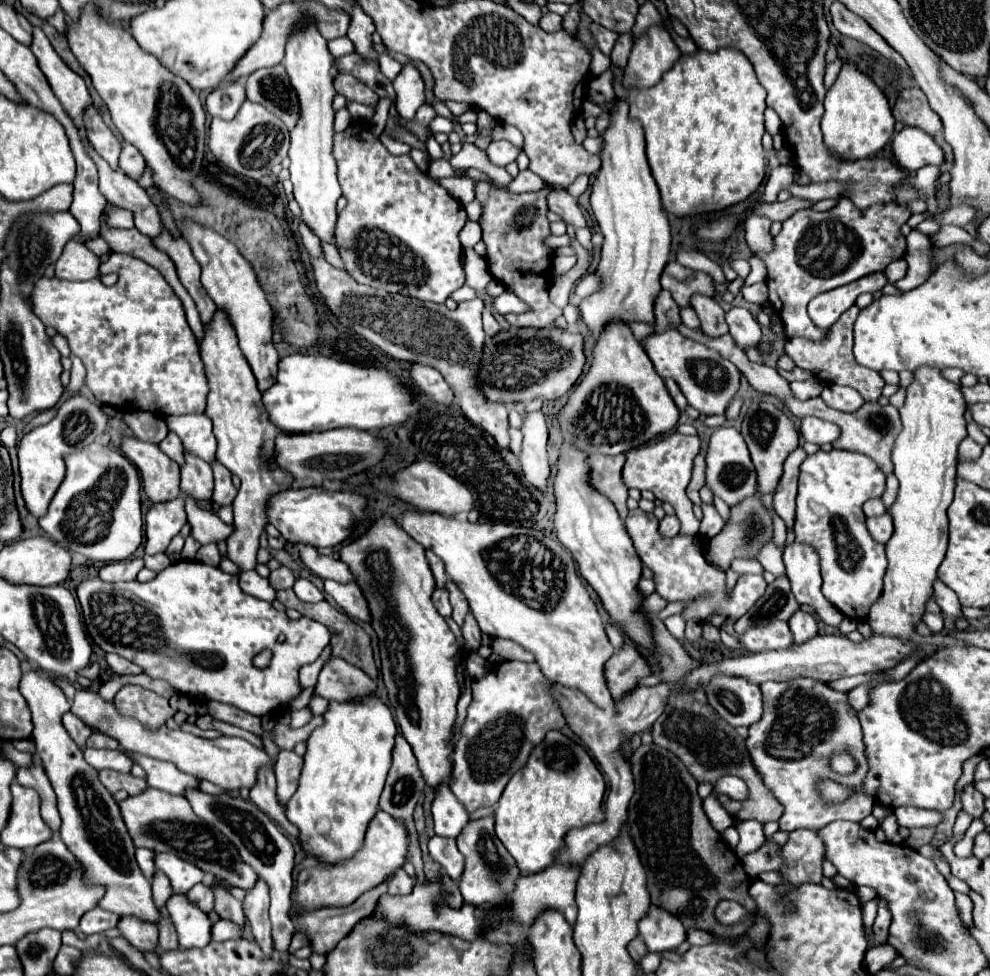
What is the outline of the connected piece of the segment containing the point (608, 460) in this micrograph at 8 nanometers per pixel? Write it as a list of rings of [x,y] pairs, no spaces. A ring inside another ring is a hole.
[[[590,455],[590,483],[596,487],[600,493],[604,493],[618,509],[620,517],[624,519],[628,515],[626,499],[628,499],[628,489],[622,483],[622,467],[624,467],[626,455]]]

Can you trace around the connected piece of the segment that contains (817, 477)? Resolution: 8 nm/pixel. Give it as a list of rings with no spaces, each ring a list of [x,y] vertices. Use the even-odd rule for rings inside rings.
[[[818,451],[808,455],[804,465],[800,465],[794,525],[796,543],[816,549],[824,579],[824,597],[856,623],[866,621],[870,607],[880,599],[882,577],[886,573],[884,545],[872,539],[862,513],[862,503],[866,499],[882,495],[884,479],[884,473],[870,457],[852,451]]]

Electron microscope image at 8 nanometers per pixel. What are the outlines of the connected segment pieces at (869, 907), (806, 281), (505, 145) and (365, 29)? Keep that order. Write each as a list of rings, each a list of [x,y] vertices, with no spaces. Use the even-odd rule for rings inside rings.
[[[872,899],[872,901],[868,901],[868,903],[862,905],[862,919],[864,919],[864,925],[872,925],[872,923],[874,923],[876,907],[878,907],[878,899]]]
[[[840,199],[830,211],[816,213],[806,209],[786,219],[782,231],[774,237],[774,251],[760,255],[768,267],[766,283],[770,305],[784,323],[786,339],[804,337],[808,341],[824,341],[828,331],[812,325],[812,319],[808,317],[806,307],[810,299],[885,269],[890,261],[906,257],[908,243],[900,229],[910,216],[911,212],[903,204],[872,205],[866,211],[860,211],[848,199]]]
[[[492,141],[490,147],[486,149],[490,161],[494,165],[500,165],[500,167],[506,167],[508,163],[516,161],[516,157],[520,155],[520,151],[522,149],[516,147],[516,145],[512,145],[510,141]]]
[[[356,3],[352,9],[352,19],[350,19],[350,27],[348,27],[348,37],[356,47],[356,53],[360,53],[364,59],[376,59],[376,53],[372,49],[372,33],[374,33],[374,25],[372,19],[368,19],[368,15],[364,13],[364,9],[360,9],[360,5]]]

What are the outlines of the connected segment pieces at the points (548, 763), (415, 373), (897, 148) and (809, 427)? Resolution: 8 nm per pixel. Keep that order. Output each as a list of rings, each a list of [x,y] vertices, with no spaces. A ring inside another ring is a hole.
[[[548,731],[544,741],[532,749],[524,769],[518,769],[508,781],[498,805],[496,805],[496,835],[516,859],[522,873],[534,873],[550,863],[554,863],[554,853],[564,845],[564,835],[572,827],[584,827],[588,823],[600,823],[604,819],[602,797],[604,797],[604,777],[598,771],[594,759],[586,753],[582,745],[566,737],[562,731]]]
[[[416,363],[416,365],[412,365],[412,379],[436,403],[442,403],[442,405],[452,405],[454,403],[452,389],[448,387],[448,383],[444,381],[444,377],[436,369],[424,367],[424,365]]]
[[[904,127],[892,141],[892,151],[902,169],[908,173],[918,171],[924,165],[944,165],[946,155],[934,143],[934,139],[918,127]]]
[[[804,417],[800,425],[800,433],[804,435],[806,441],[824,445],[824,443],[834,443],[840,437],[840,427],[836,423],[818,417]]]

